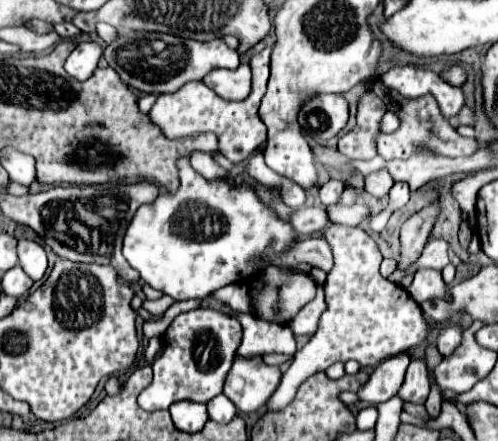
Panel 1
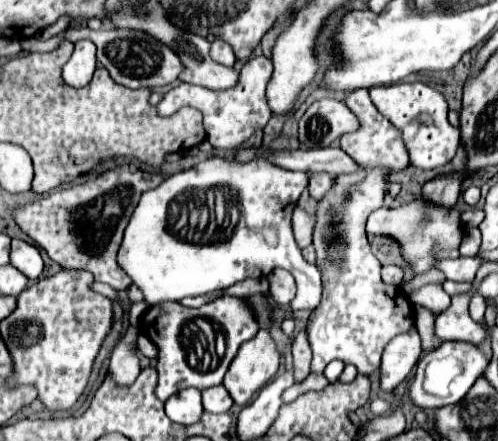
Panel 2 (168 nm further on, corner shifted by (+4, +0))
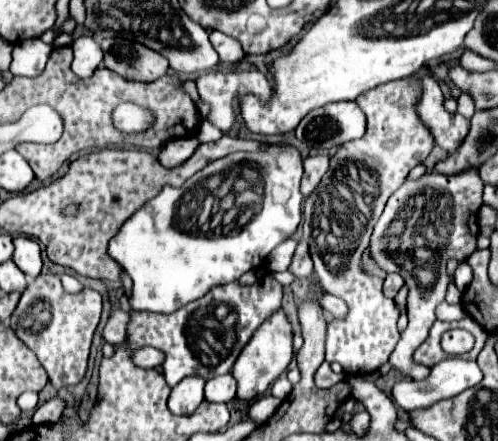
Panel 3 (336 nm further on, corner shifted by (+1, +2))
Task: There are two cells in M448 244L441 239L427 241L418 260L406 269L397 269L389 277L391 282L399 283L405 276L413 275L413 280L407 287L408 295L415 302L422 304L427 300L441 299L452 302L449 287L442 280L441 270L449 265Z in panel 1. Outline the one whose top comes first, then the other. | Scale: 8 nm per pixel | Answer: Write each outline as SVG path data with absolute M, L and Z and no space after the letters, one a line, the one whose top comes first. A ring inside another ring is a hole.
M431 239L427 241L422 254L418 260L410 264L406 269L397 269L389 277L391 282L399 283L405 276L415 275L421 268L431 268L436 270L443 270L445 266L449 265L448 244L441 239Z
M421 268L413 275L413 280L407 287L408 295L411 295L412 299L415 299L418 304L434 299L452 302L449 287L442 279L441 271Z

